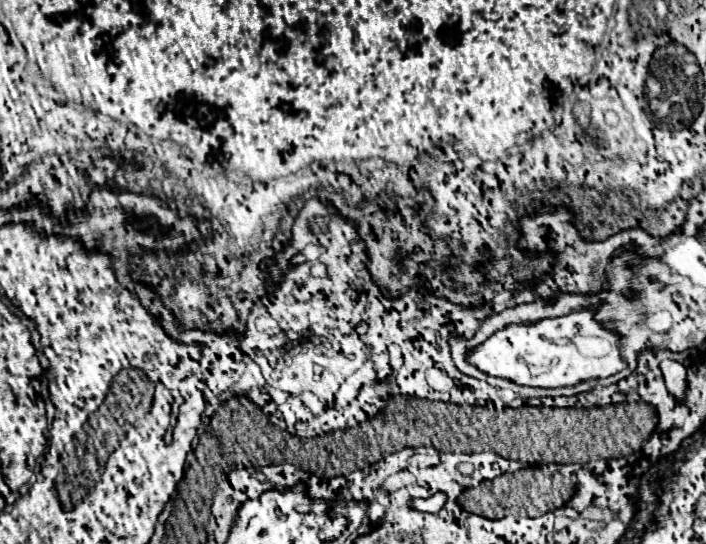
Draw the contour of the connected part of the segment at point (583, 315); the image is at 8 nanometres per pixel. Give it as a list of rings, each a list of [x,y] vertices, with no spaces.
[[[582,309],[564,317],[540,319],[534,323],[512,323],[470,349],[466,361],[492,377],[510,379],[522,387],[574,387],[582,381],[610,377],[626,369],[620,353],[620,333],[596,321],[596,309]]]

